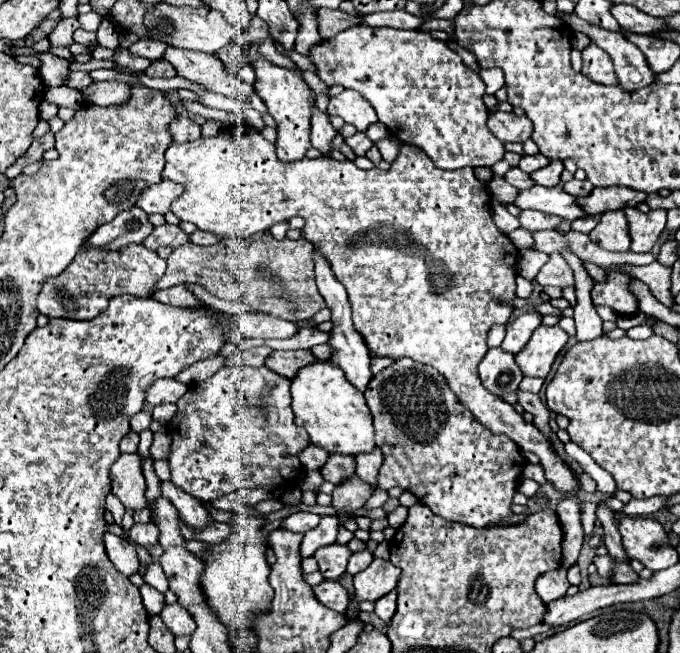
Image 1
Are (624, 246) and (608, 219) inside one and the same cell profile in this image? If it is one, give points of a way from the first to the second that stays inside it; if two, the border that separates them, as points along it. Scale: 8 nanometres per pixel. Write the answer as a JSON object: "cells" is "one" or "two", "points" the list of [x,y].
{"cells":"one","points":[[622,241]]}

